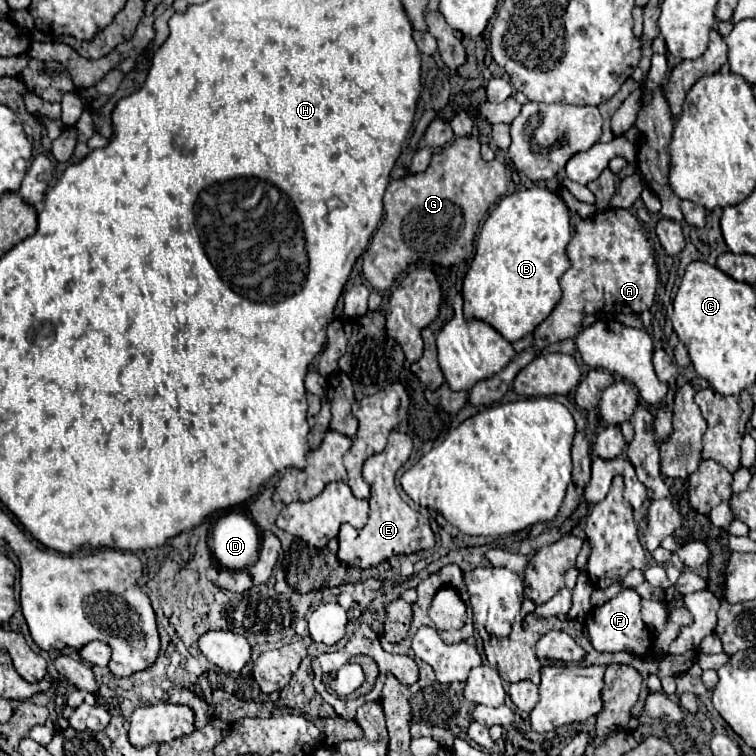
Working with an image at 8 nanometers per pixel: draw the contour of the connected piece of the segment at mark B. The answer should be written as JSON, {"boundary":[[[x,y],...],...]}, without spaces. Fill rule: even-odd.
{"boundary":[[[534,186],[504,196],[490,210],[476,242],[476,254],[466,272],[464,288],[462,288],[464,316],[488,322],[508,342],[532,334],[536,326],[544,322],[544,318],[548,318],[548,314],[556,308],[556,304],[562,298],[560,278],[570,268],[570,258],[566,254],[566,246],[570,238],[572,232],[570,232],[568,206],[564,204],[558,192],[548,190],[544,186]]]}

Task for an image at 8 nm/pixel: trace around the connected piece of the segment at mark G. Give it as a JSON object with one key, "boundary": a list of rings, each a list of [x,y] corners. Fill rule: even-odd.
{"boundary":[[[474,136],[456,138],[448,146],[440,148],[432,156],[432,164],[426,172],[410,174],[400,180],[392,180],[386,188],[384,196],[384,220],[382,228],[378,228],[372,236],[372,242],[362,254],[362,274],[376,290],[388,290],[396,278],[410,266],[410,262],[426,260],[442,266],[458,264],[466,260],[474,250],[474,234],[480,226],[480,220],[488,212],[488,208],[506,194],[508,176],[506,166],[498,160],[486,162],[480,158],[480,142]]]}

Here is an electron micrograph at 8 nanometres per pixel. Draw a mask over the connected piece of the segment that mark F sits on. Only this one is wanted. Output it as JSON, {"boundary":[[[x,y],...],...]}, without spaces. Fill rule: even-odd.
{"boundary":[[[622,590],[602,608],[600,606],[592,608],[590,614],[586,616],[586,628],[592,646],[600,652],[630,652],[642,658],[652,650],[652,636],[640,618],[640,596],[636,590]]]}

